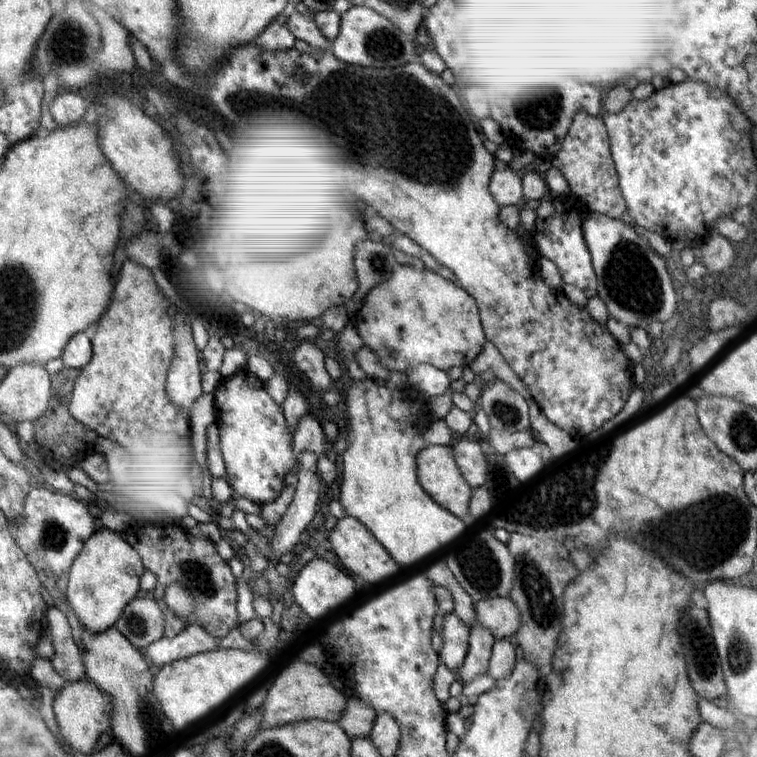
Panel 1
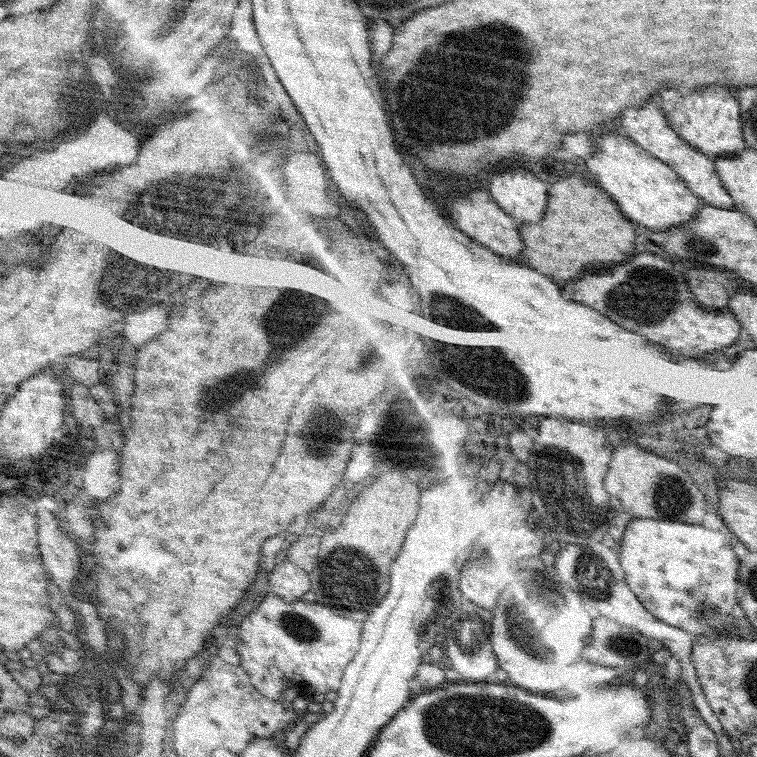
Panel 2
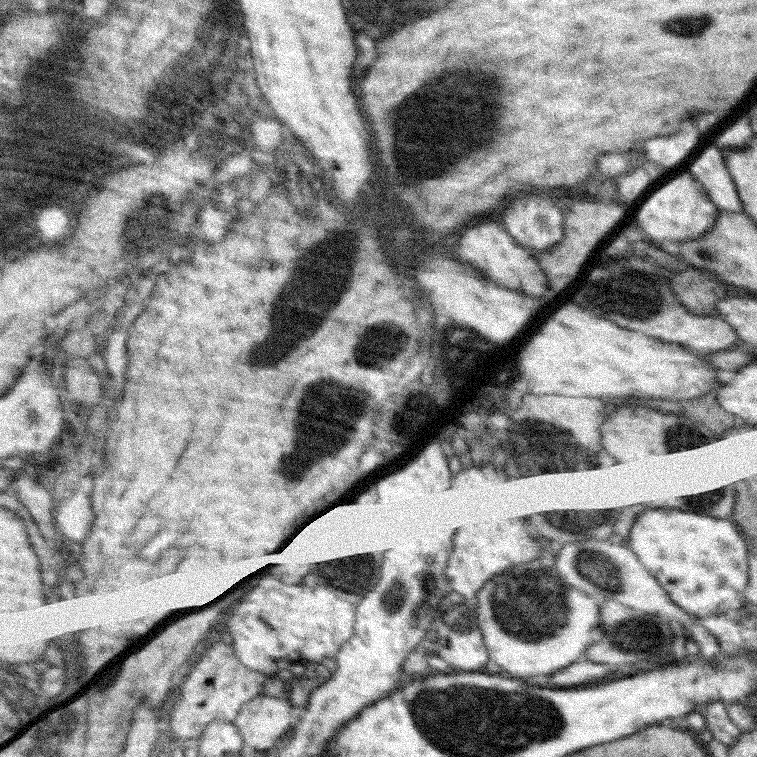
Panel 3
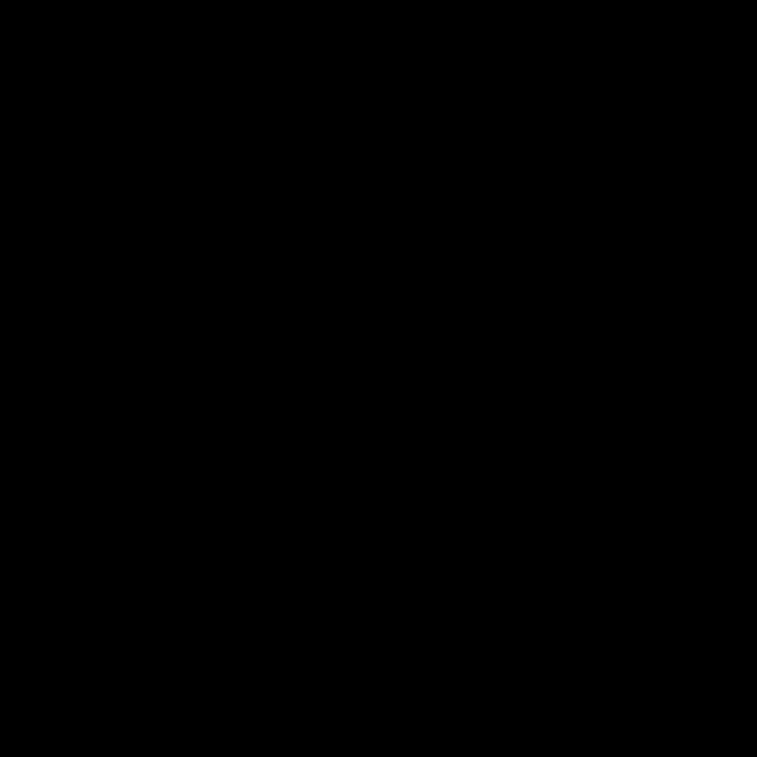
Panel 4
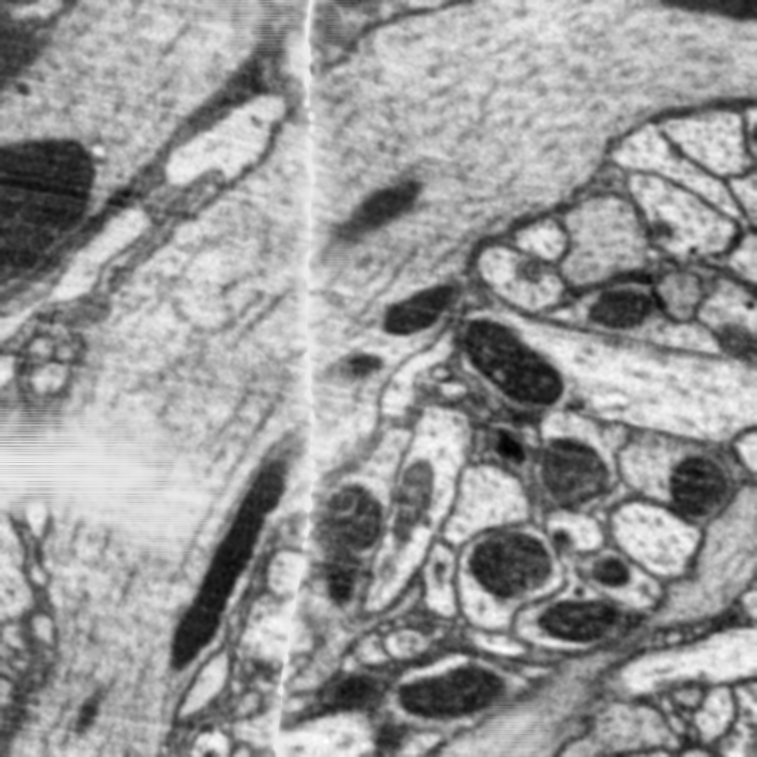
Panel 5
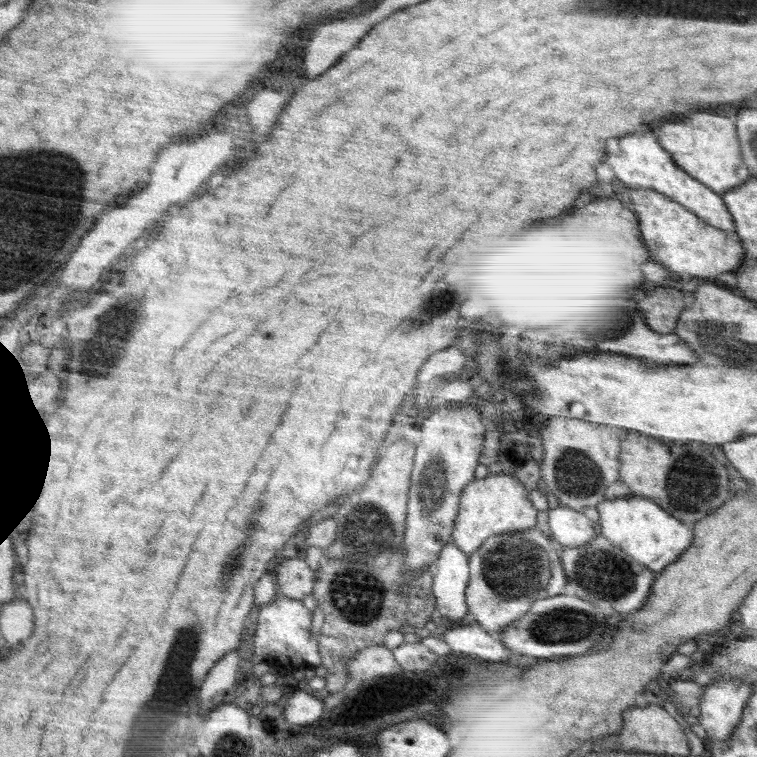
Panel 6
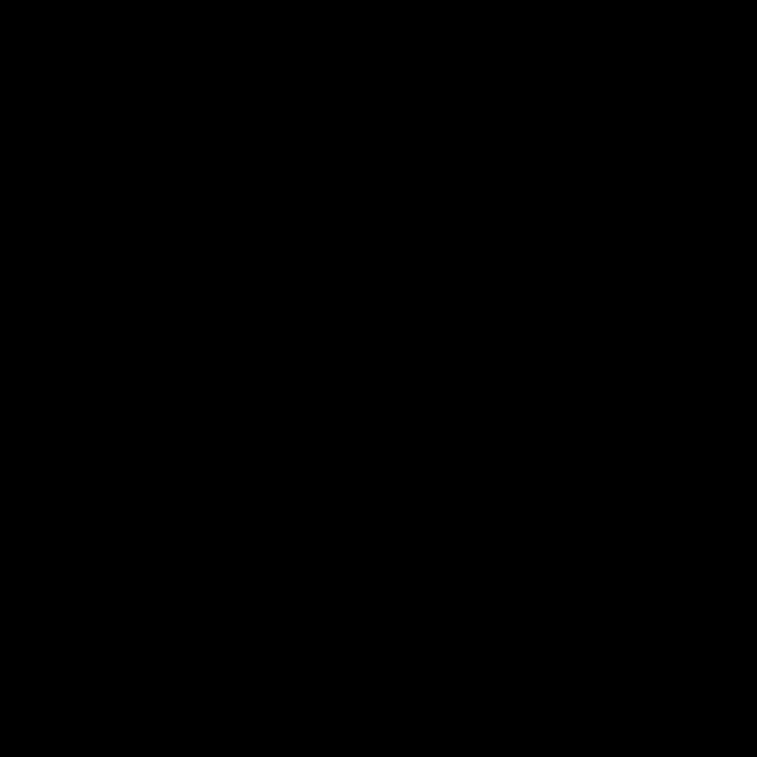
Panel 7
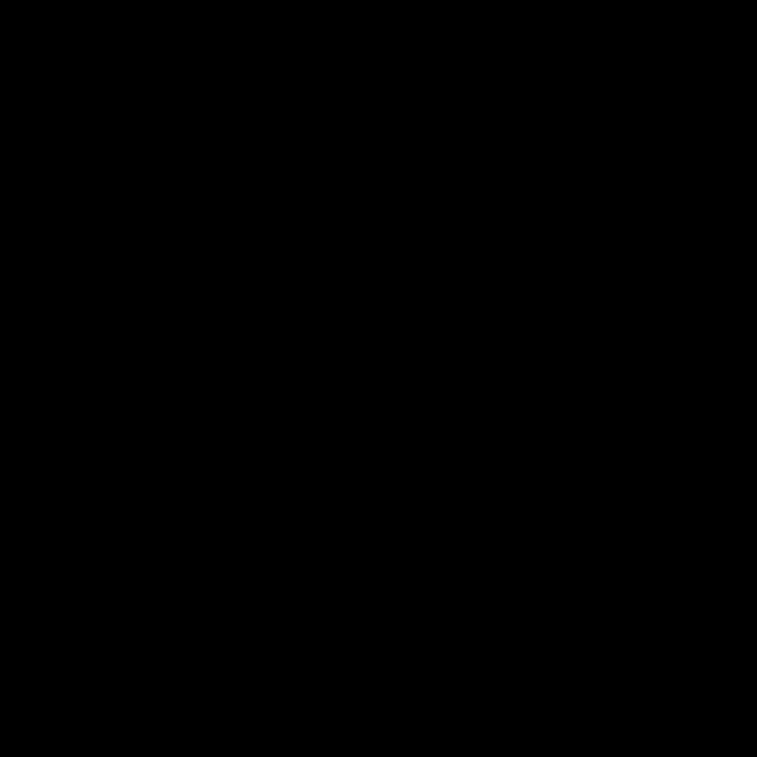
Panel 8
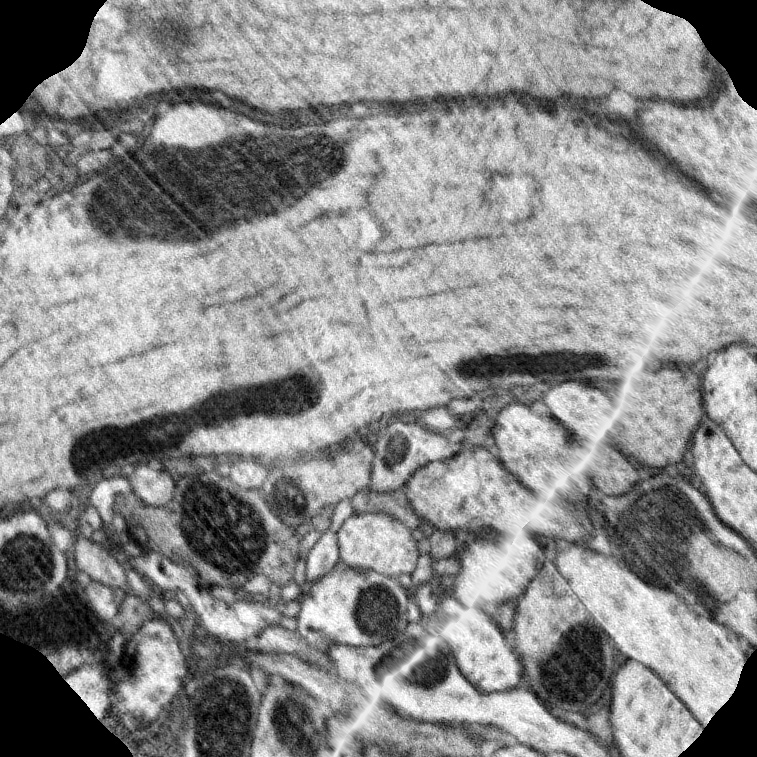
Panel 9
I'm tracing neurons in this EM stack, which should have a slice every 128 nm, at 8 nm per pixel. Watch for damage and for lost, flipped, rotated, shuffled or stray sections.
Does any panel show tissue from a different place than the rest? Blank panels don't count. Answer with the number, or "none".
1

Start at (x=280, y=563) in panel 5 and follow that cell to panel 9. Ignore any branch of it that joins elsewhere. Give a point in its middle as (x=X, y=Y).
(x=150, y=485)

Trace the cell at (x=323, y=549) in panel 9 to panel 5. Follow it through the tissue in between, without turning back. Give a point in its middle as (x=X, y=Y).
(x=438, y=576)

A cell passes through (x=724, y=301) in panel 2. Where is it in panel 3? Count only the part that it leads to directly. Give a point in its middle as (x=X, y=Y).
(x=698, y=294)

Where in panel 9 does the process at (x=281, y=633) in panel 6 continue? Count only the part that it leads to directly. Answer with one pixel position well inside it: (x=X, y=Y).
(x=103, y=498)

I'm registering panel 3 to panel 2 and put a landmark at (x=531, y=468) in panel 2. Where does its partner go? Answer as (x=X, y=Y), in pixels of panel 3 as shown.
(x=508, y=448)

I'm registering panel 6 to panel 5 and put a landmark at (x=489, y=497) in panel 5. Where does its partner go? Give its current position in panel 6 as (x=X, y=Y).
(x=500, y=509)

